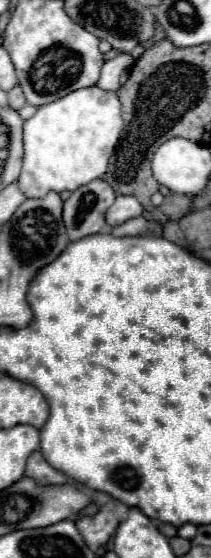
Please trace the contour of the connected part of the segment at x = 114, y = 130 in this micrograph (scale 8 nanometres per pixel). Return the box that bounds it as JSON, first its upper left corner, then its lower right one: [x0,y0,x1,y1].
[17,87,123,197]

